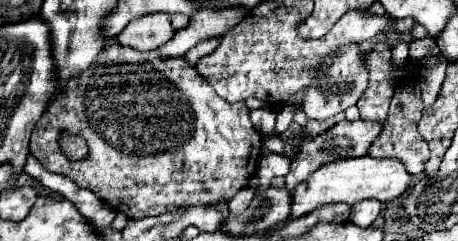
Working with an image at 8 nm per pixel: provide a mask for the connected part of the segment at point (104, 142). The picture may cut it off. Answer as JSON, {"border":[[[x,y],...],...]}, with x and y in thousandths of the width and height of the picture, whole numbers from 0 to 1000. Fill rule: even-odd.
{"border":[[[253,174],[231,183],[227,216],[218,216],[218,232],[210,232],[210,249],[192,274],[192,290],[175,315],[166,315],[166,332],[157,332],[157,349],[148,349],[148,365],[140,365],[140,382],[127,382],[122,407],[109,423],[105,456],[92,473],[87,506],[79,515],[74,548],[70,548],[70,581],[66,581],[66,622],[74,639],[74,656],[105,705],[105,714],[122,714],[135,730],[148,730],[166,772],[175,780],[192,780],[201,788],[223,838],[231,838],[236,855],[245,855],[258,880],[271,880],[284,913],[306,913],[314,896],[349,896],[362,880],[380,880],[389,863],[406,863],[406,855],[437,855],[437,846],[472,846],[480,822],[502,830],[515,797],[524,797],[537,763],[541,739],[555,730],[559,689],[563,689],[563,656],[572,631],[572,564],[568,548],[550,523],[546,506],[546,456],[537,448],[533,423],[524,432],[502,432],[489,407],[472,398],[467,365],[437,315],[428,307],[424,274],[406,257],[402,232],[389,241],[354,241],[345,207],[332,216],[301,216],[293,199],[279,191],[262,191]],[[131,539],[144,539],[153,556],[179,564],[192,589],[197,639],[179,664],[148,664],[127,598],[127,556]]]}

